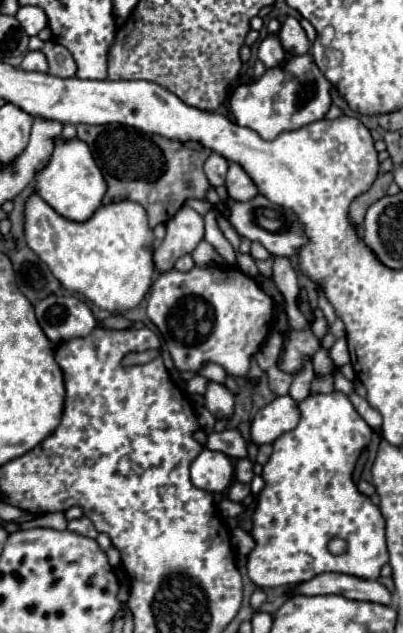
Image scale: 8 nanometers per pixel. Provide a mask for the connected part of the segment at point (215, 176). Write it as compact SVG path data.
M211 153L209 159L205 161L205 173L207 173L207 179L213 187L225 183L227 169L229 169L229 161L219 153Z

